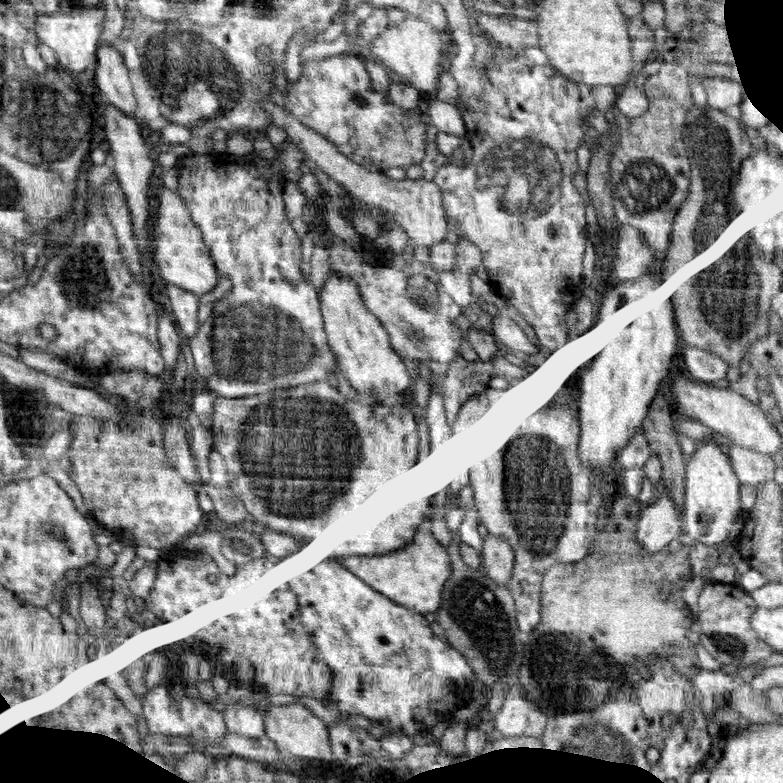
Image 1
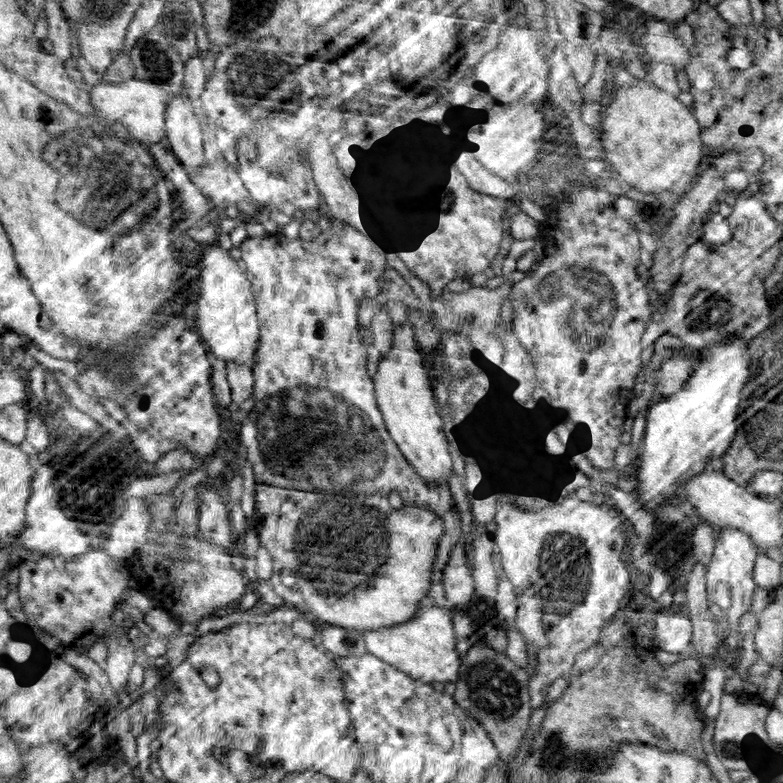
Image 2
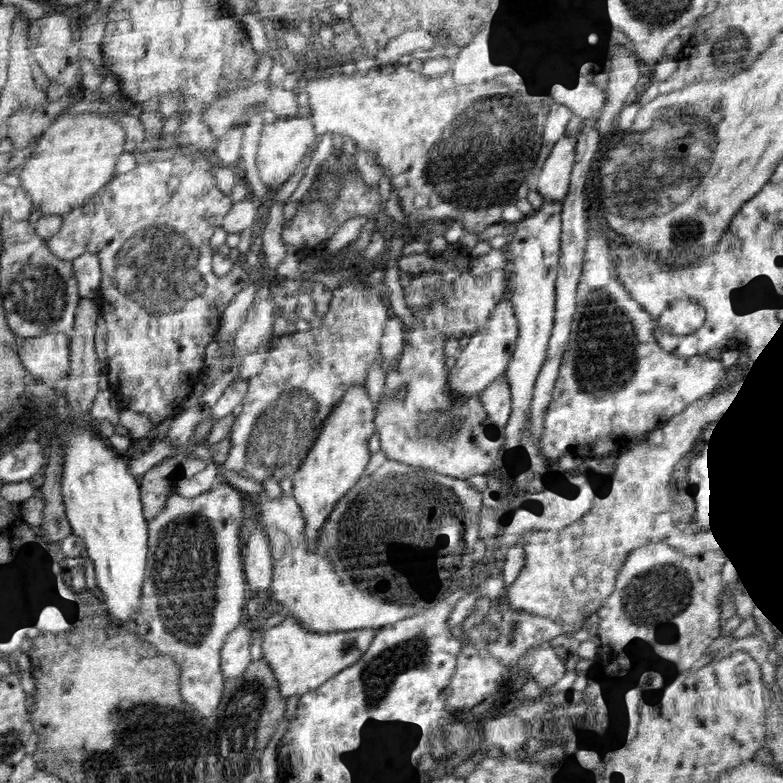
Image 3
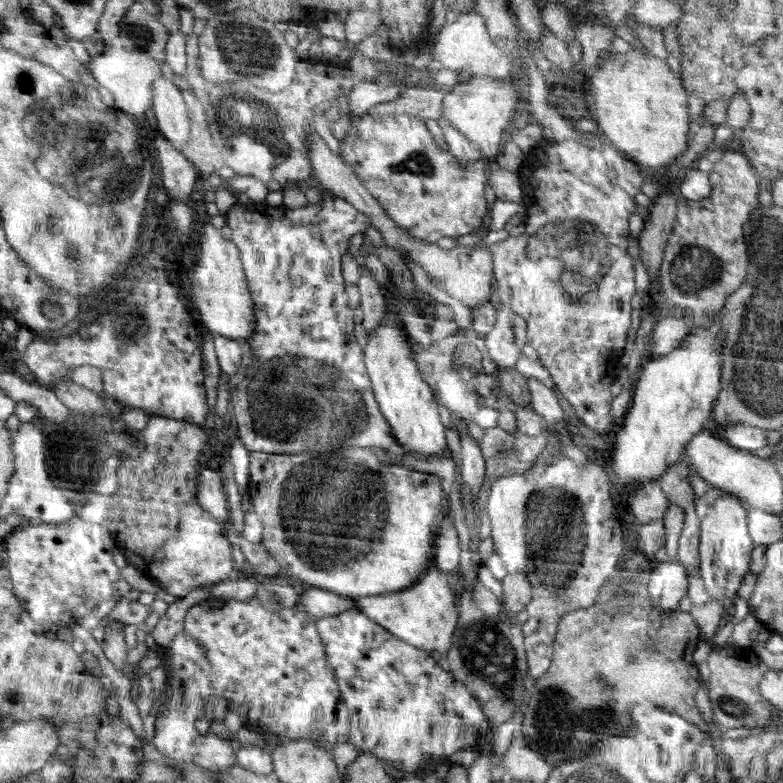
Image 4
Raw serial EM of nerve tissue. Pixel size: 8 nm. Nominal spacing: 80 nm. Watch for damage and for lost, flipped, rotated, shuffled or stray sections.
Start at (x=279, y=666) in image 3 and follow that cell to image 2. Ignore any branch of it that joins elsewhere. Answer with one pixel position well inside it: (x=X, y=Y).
(x=425, y=648)

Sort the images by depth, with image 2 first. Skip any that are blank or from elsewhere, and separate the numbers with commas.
2, 4, 1, 3

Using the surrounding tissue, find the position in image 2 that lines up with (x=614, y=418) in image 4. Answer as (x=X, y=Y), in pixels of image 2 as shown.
(x=625, y=459)

